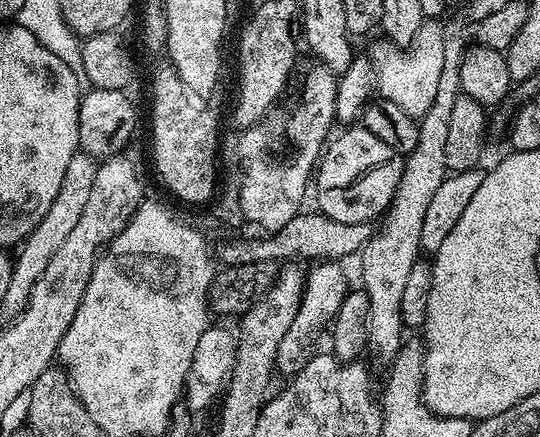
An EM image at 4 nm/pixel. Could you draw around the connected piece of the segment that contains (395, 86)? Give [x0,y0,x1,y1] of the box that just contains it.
[370,20,445,120]

